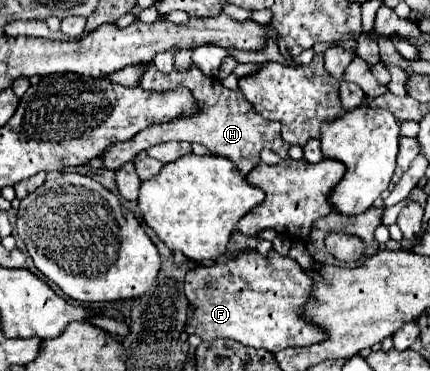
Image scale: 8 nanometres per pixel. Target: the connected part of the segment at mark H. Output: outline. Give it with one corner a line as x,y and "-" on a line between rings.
150,62
146,66
146,72
144,72
140,84
146,90
160,90
160,92
176,88
176,86
186,86
194,92
194,98
198,100
200,110
192,118
180,118
180,120
174,120
174,122
168,122
168,124
150,126
150,128
138,132
128,142
112,144
104,152
104,164
106,164
108,170
120,170
126,162
132,162
138,152
148,150
150,146
156,146
156,144
162,144
162,142
170,142
170,140
200,142
210,152
230,158
238,166
240,174
244,174
244,176
250,174
260,164
260,150
262,148
270,148
280,158
288,158
290,146
286,146
286,142
282,142
282,138
280,138
280,122
270,122
270,120
264,120
262,116
258,116
254,112
254,108
244,100
240,90
224,88
220,84
220,80
202,74
202,70
198,70
198,66
192,64
188,70
172,70
170,74
162,74
154,66
154,62

